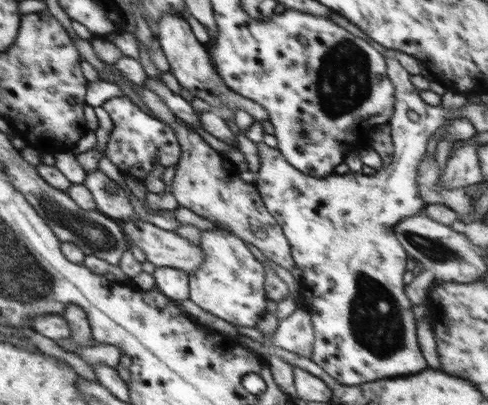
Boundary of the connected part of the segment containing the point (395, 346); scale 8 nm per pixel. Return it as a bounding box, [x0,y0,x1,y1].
[254,57,447,385]

